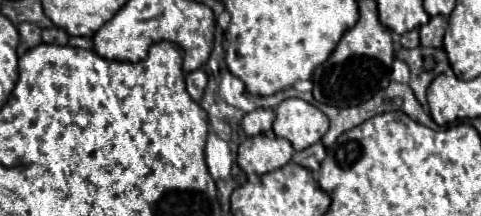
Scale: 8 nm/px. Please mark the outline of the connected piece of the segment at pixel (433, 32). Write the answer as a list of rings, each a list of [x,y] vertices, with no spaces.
[[[434,16],[426,26],[420,28],[420,44],[426,48],[442,48],[442,38],[446,32],[446,18]]]

